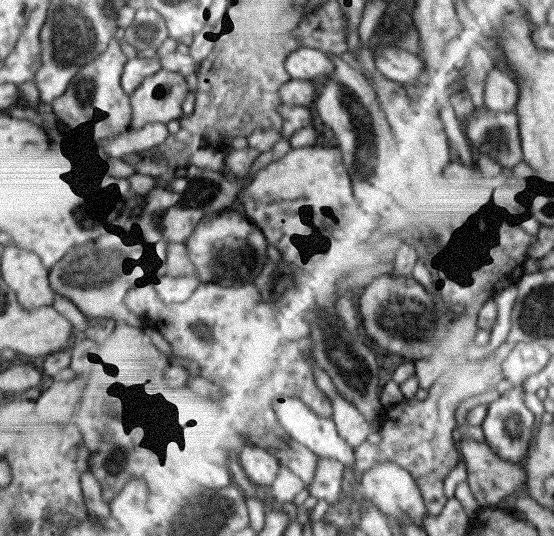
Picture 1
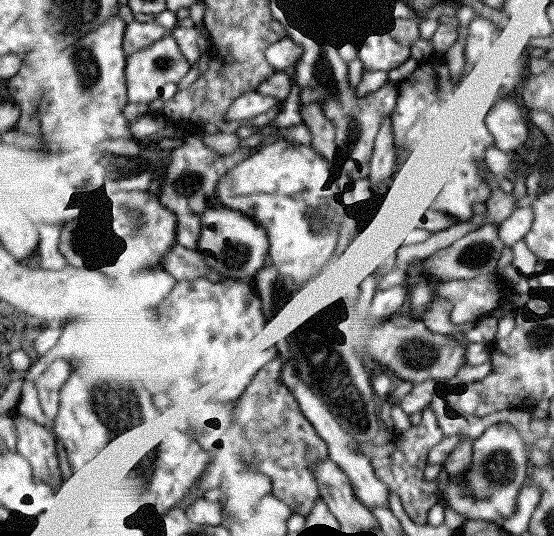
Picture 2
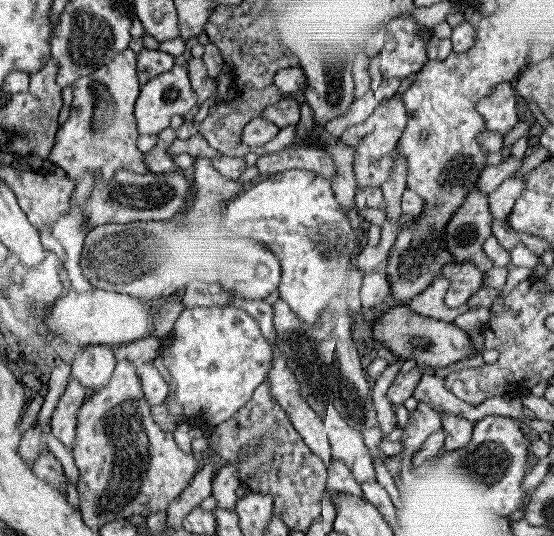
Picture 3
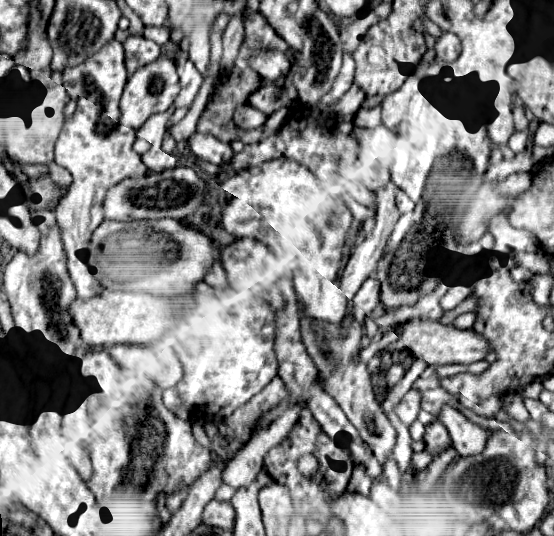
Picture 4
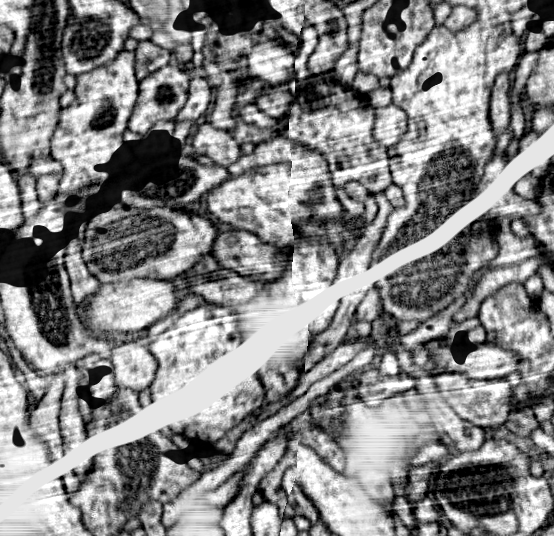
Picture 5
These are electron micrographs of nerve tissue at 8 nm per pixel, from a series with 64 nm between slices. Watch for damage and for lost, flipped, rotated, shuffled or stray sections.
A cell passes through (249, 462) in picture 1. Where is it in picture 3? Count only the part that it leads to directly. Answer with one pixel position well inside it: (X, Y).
(255, 510)

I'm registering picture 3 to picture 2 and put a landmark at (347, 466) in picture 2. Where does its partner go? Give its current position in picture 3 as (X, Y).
(344, 453)

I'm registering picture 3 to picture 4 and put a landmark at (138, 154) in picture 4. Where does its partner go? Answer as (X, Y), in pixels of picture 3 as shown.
(135, 155)

